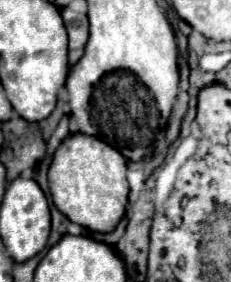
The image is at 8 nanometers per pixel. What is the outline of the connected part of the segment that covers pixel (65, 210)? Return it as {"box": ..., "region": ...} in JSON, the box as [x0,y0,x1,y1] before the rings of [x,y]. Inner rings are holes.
{"box":[48,133,128,231],"region":[[[74,133],[58,145],[48,169],[48,185],[58,211],[90,231],[112,231],[124,217],[128,203],[126,159],[112,145],[92,135]]]}

